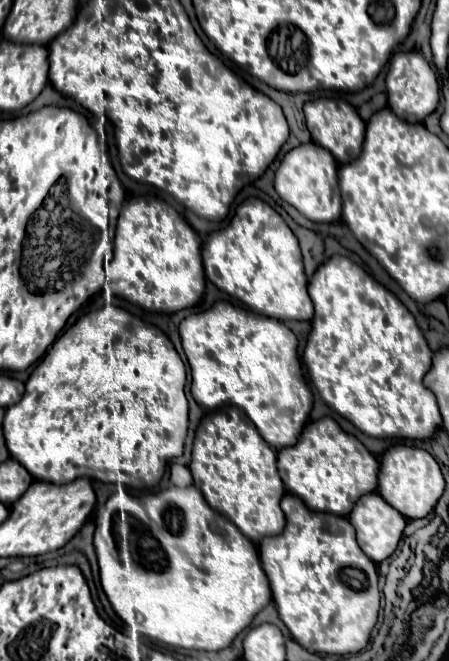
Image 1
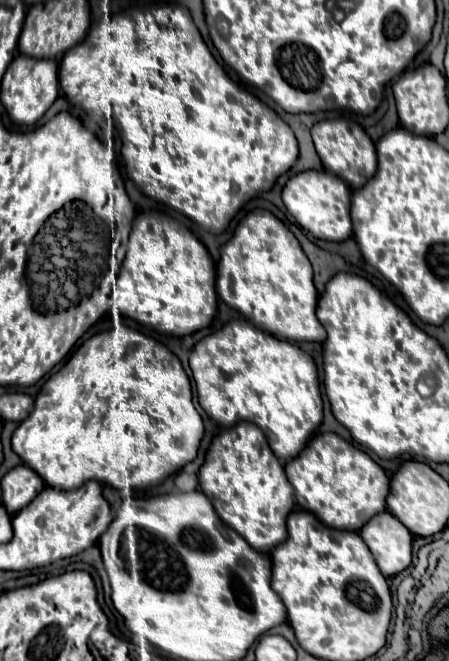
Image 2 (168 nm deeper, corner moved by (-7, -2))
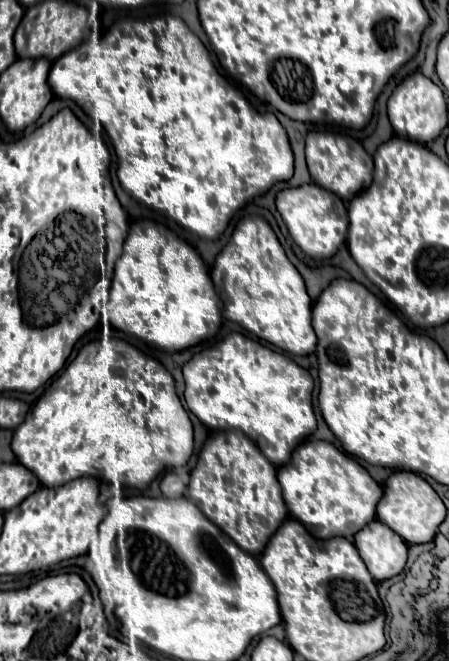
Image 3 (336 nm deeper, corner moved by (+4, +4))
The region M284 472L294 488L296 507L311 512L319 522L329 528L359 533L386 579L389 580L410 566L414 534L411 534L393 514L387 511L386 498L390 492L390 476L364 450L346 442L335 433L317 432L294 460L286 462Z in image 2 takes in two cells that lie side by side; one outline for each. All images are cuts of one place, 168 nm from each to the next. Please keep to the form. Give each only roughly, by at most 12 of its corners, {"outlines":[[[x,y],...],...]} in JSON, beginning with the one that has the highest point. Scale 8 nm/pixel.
{"outlines":[[[317,432],[284,472],[296,507],[358,533],[387,511],[390,476]],[[389,511],[358,533],[386,579],[412,563],[414,534]]]}

